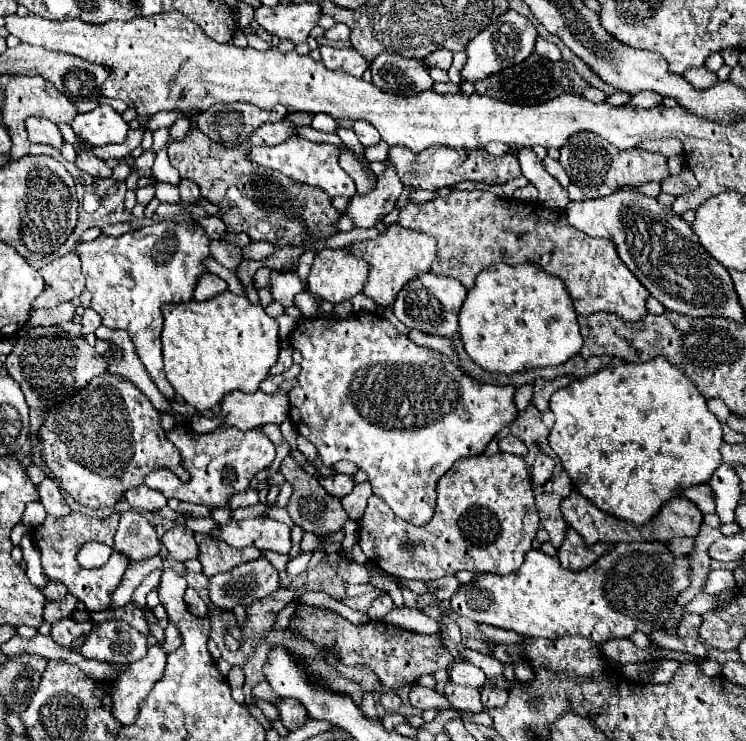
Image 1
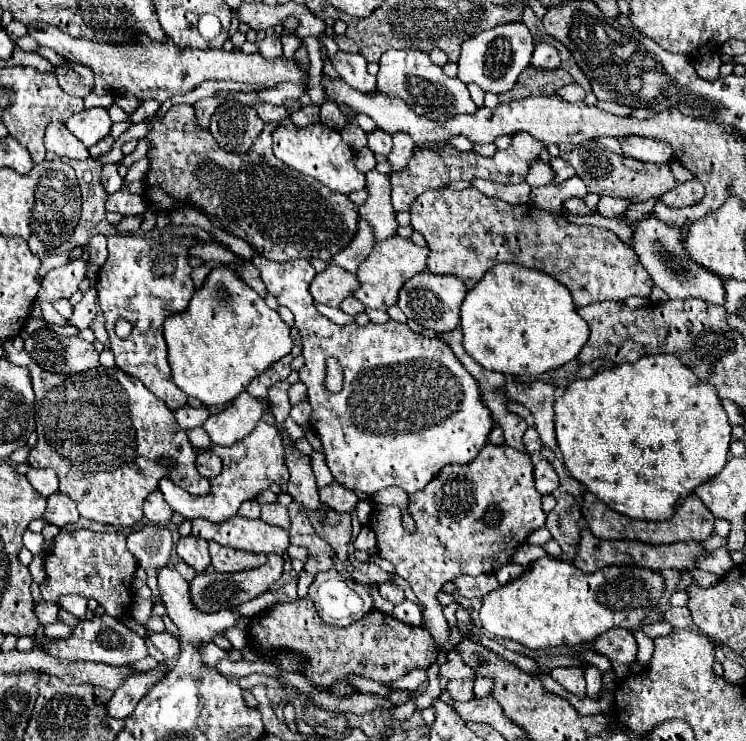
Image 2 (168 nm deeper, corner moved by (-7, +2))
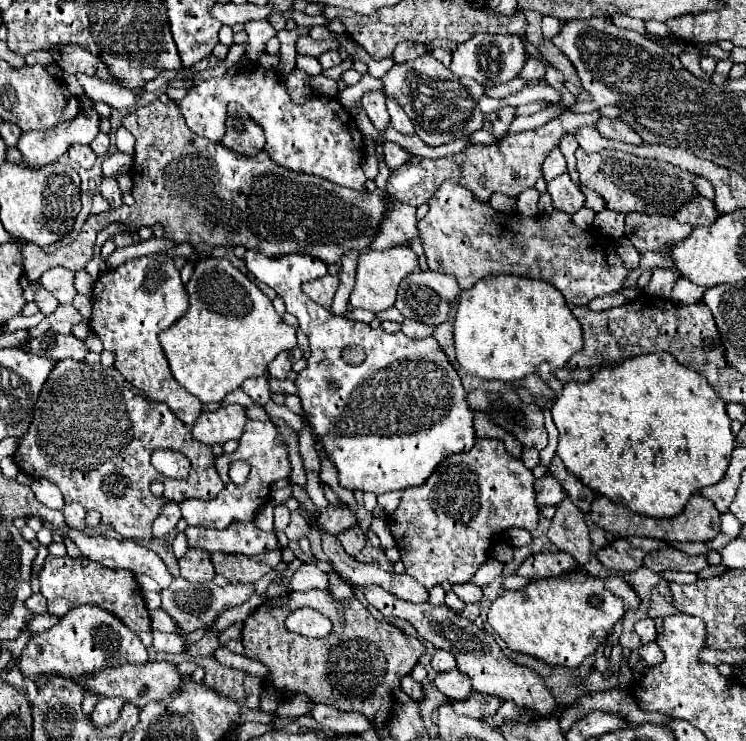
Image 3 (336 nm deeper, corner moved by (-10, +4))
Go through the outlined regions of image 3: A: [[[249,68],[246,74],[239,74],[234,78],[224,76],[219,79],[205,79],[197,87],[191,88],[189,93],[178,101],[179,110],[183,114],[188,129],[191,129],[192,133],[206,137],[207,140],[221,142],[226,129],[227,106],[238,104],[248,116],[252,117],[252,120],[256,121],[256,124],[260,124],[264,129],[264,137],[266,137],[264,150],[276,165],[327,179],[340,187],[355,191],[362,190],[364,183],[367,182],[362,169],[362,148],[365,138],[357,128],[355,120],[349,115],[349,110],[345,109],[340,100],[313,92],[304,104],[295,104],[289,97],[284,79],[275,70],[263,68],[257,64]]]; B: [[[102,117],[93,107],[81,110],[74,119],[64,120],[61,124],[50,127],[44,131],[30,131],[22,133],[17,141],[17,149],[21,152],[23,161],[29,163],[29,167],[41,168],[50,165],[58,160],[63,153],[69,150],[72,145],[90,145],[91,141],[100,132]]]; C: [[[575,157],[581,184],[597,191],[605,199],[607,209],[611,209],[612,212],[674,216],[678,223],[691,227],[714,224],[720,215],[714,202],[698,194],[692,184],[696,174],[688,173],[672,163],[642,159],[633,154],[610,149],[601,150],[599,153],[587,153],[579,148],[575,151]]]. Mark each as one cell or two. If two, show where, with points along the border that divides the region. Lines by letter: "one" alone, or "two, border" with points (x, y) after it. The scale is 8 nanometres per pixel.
A: one
B: one
C: two, border (697, 194), (684, 203), (674, 215)

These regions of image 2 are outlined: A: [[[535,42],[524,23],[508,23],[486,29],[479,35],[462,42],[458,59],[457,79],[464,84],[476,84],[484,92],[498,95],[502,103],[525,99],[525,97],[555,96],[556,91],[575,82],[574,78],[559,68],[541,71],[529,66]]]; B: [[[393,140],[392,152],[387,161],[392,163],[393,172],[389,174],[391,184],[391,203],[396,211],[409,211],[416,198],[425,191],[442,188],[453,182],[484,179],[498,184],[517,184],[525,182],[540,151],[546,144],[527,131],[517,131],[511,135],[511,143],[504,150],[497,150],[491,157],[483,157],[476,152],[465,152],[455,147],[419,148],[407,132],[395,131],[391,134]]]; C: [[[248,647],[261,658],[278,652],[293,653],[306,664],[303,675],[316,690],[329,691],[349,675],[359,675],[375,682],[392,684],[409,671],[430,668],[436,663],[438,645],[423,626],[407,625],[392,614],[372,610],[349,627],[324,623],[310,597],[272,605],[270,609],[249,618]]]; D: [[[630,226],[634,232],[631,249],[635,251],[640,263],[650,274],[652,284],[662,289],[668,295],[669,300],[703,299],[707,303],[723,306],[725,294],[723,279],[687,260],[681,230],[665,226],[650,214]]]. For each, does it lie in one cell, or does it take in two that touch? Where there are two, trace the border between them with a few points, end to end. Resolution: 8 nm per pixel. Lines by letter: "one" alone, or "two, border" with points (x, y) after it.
A: two, border (529, 66), (518, 76), (514, 85), (509, 90), (498, 95)
B: two, border (417, 147), (413, 150), (405, 167), (392, 172)
C: one
D: one

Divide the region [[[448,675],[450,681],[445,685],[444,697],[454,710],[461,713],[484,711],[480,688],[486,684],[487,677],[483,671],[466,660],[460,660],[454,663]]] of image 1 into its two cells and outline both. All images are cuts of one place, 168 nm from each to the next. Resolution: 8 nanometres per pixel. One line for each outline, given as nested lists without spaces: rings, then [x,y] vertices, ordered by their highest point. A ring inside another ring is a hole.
[[[460,660],[454,663],[453,667],[449,670],[449,679],[456,685],[463,685],[468,687],[480,688],[484,687],[487,681],[486,675],[479,667],[471,665],[466,660]]]
[[[449,681],[444,688],[446,701],[461,713],[471,711],[471,713],[481,713],[484,705],[481,702],[480,690],[473,687],[456,685]]]

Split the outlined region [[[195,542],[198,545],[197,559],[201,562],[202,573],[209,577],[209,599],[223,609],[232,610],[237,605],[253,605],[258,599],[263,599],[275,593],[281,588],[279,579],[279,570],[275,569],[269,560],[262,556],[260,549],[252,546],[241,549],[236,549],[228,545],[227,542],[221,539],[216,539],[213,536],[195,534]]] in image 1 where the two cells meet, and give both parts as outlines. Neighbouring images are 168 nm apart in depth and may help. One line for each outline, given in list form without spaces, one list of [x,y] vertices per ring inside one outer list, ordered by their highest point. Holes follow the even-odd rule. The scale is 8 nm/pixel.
[[[195,534],[194,537],[198,545],[196,558],[201,562],[202,573],[209,578],[229,572],[240,563],[248,563],[262,556],[260,549],[252,546],[236,549],[213,536]]]
[[[264,556],[248,563],[240,563],[229,572],[220,573],[209,579],[209,599],[223,609],[232,610],[237,605],[253,605],[258,599],[263,599],[281,588],[279,570],[275,569]]]

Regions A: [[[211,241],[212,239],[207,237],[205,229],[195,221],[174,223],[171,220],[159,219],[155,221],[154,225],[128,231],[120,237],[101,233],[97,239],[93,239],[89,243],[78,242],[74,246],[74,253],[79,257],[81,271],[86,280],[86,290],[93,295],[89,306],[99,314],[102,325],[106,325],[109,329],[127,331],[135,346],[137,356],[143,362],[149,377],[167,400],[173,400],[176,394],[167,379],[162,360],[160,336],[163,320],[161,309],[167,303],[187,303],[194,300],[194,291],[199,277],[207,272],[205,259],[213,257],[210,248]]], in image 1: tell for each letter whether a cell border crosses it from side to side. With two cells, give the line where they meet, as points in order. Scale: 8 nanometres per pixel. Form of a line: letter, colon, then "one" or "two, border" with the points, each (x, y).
A: one

